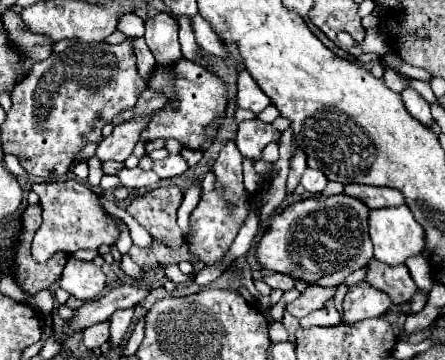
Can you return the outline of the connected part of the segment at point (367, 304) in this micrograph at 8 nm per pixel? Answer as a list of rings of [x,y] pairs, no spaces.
[[[358,282],[348,288],[344,298],[344,316],[346,324],[354,324],[366,318],[378,318],[392,306],[392,300],[386,292],[372,288],[368,282]]]

